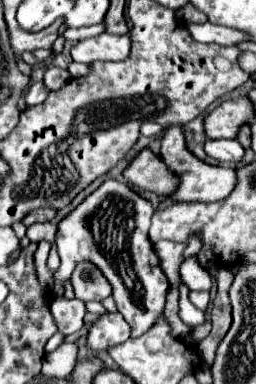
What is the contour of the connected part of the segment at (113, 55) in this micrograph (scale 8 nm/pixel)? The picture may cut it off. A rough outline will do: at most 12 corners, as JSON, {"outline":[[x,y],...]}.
{"outline":[[130,34],[88,38],[72,48],[76,62],[126,60]]}

